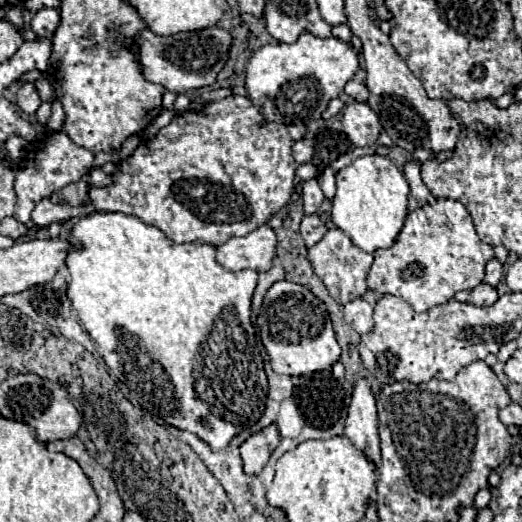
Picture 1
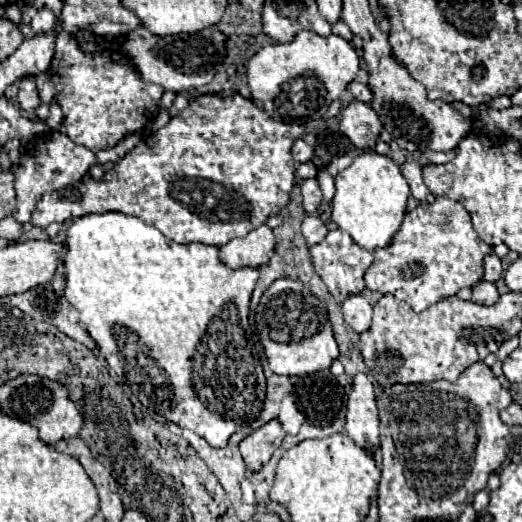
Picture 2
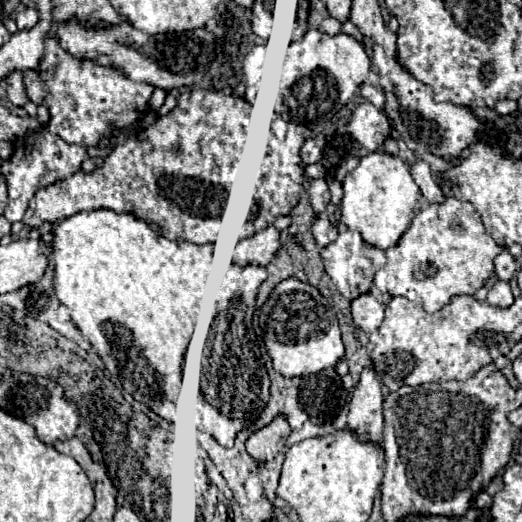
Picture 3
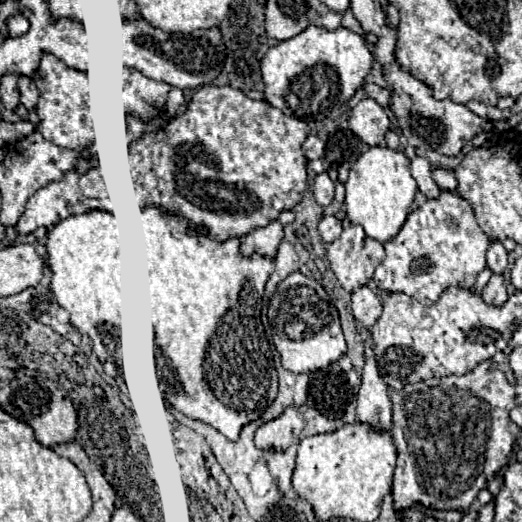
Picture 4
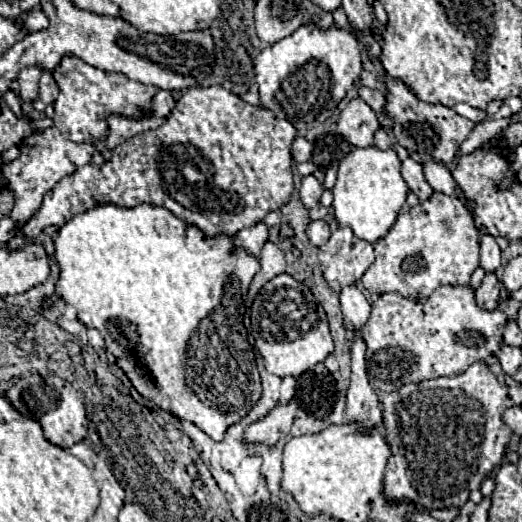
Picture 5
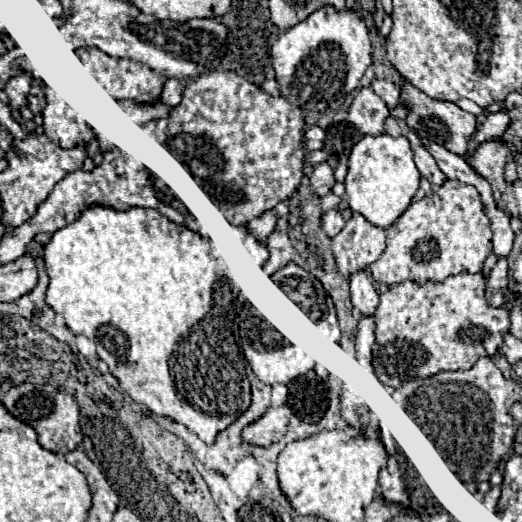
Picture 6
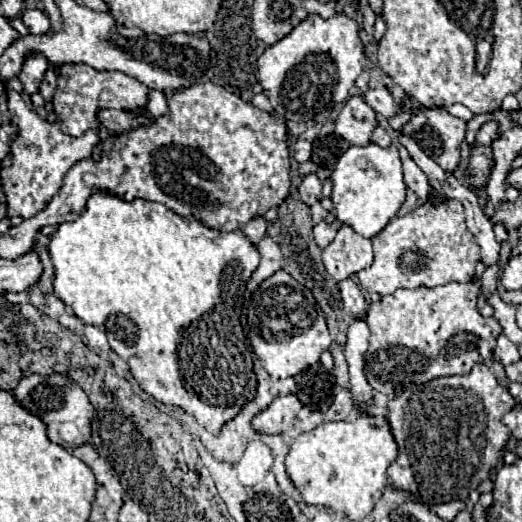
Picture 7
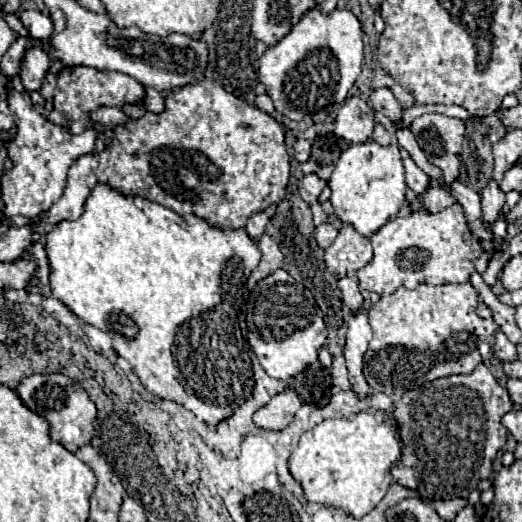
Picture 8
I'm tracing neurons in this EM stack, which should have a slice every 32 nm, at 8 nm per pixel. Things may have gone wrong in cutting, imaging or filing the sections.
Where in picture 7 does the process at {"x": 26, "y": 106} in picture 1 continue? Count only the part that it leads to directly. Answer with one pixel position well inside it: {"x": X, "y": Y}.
{"x": 32, "y": 76}

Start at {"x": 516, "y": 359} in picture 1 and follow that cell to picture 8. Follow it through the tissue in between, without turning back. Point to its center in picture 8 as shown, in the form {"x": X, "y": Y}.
{"x": 504, "y": 350}

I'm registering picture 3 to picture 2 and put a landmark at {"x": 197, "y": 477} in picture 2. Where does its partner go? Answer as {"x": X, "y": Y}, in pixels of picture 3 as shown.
{"x": 207, "y": 479}

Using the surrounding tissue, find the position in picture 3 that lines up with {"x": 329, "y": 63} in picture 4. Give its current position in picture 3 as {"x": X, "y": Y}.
{"x": 330, "y": 67}

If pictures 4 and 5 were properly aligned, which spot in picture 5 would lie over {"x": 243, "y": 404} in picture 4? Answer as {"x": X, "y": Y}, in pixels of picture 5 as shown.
{"x": 228, "y": 407}

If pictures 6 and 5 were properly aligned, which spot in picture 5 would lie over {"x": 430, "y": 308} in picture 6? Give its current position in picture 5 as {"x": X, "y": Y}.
{"x": 423, "y": 315}

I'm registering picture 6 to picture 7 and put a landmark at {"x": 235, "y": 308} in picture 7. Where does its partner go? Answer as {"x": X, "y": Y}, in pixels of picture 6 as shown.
{"x": 225, "y": 317}

